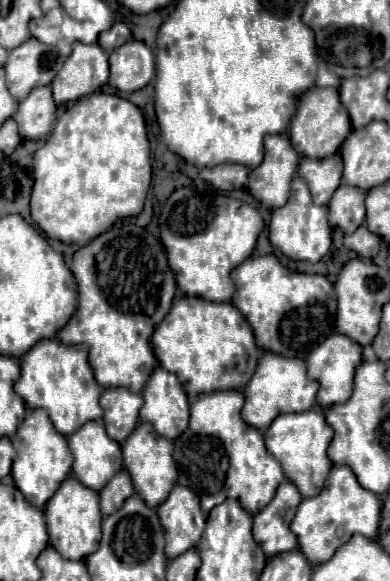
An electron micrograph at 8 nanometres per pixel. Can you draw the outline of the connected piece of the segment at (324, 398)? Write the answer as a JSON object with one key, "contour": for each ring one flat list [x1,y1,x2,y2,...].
{"contour":[[331,334,321,346,317,346,309,358,307,358,307,372,309,376,313,376,313,380,319,382,319,392,317,392,317,404,321,408,329,408,333,404,345,402,351,396,353,390,353,372,357,368,357,364,361,362,361,346,353,340,349,340,347,336,341,334]]}

